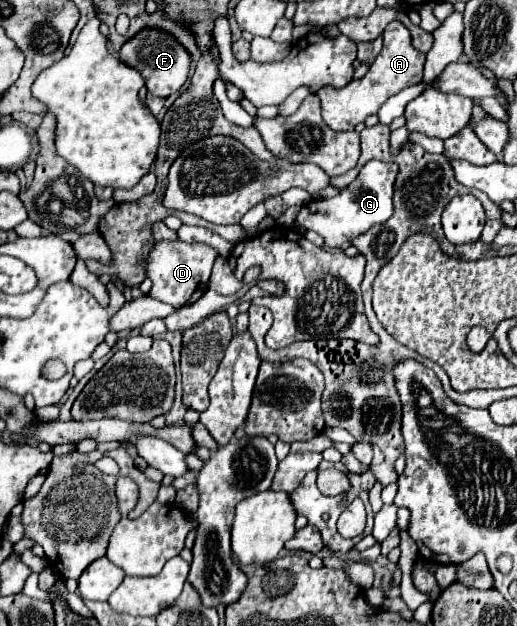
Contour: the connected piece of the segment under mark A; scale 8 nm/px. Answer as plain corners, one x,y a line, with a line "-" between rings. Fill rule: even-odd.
392,21
384,31
382,51
378,53
372,67
362,79
350,81
342,89
334,89
334,87
320,89
318,97
322,101
322,119
334,131
352,131
368,115
374,115
392,95
422,81
424,57
426,57
424,53
418,53
414,45
410,45
410,31
400,21

